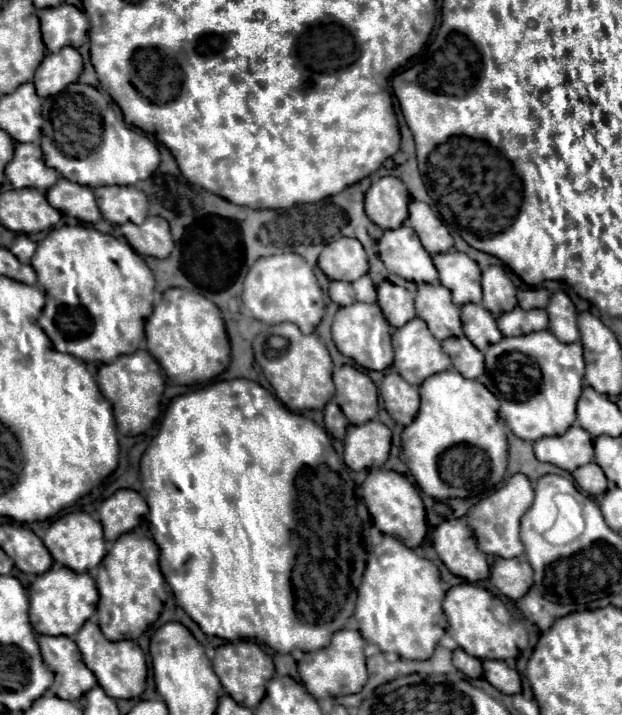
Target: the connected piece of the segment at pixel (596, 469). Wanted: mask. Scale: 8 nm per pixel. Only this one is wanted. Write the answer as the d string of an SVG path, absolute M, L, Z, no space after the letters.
M590 462L590 464L576 468L572 472L572 476L574 476L576 484L590 496L598 496L598 494L606 492L606 476L596 462Z

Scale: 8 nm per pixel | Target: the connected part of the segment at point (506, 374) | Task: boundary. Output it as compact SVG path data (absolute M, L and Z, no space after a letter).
M550 330L530 332L528 336L502 338L484 352L486 374L496 386L500 400L498 414L506 418L506 426L522 440L538 440L542 436L560 436L576 422L576 400L582 392L584 356L582 344L560 344Z

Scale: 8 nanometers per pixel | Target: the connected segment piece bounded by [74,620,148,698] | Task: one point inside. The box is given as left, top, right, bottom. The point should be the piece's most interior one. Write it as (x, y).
(120, 667)

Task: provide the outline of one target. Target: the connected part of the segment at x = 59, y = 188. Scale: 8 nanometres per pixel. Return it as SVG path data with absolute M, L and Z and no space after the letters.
M60 178L46 192L46 196L48 196L48 202L56 210L60 210L66 216L78 218L86 224L96 224L102 218L98 204L96 204L96 198L94 198L94 192L88 186L80 186L70 180Z

